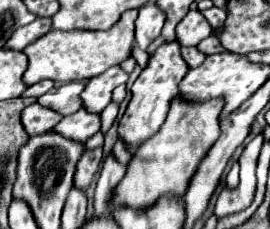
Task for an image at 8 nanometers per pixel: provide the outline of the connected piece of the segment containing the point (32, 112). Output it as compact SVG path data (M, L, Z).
M38 103L34 105L28 105L24 111L22 111L22 125L26 129L26 133L30 137L34 135L44 135L48 131L52 131L52 127L60 121L62 117L48 111L46 107L40 107Z

